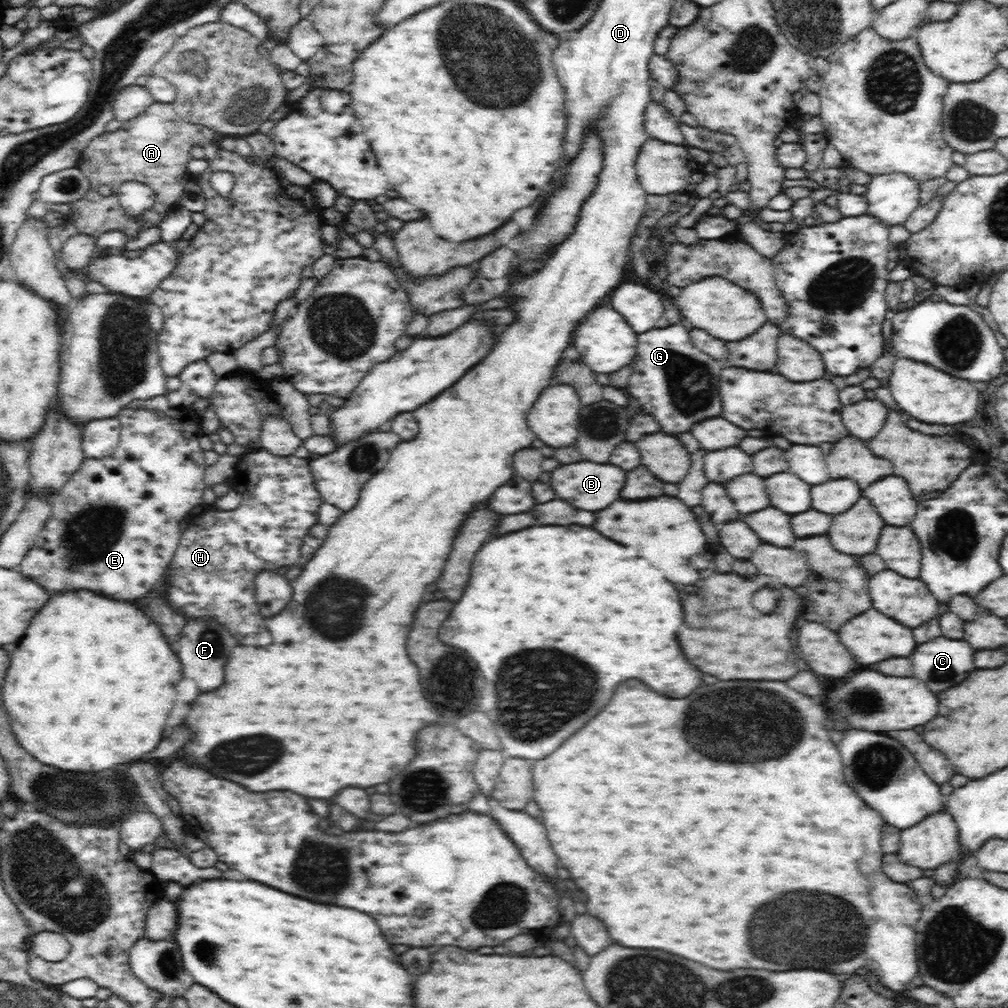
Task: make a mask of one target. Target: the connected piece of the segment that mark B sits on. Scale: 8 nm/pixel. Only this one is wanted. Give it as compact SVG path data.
M576 462L576 464L566 464L566 466L556 468L552 472L550 486L558 494L558 498L568 500L574 508L594 512L594 510L608 508L614 500L618 500L624 482L626 482L626 472L618 466L594 464L594 462Z

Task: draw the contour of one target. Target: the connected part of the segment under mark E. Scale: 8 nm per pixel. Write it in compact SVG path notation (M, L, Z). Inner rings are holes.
M184 407L167 410L152 410L142 408L128 408L121 410L116 418L121 424L121 435L119 446L107 457L101 459L91 459L85 457L80 468L72 473L71 479L59 490L58 494L51 498L52 514L44 523L44 528L40 530L39 535L35 538L31 549L26 553L22 562L16 567L20 574L26 579L32 579L32 582L40 584L49 592L58 593L66 592L69 589L91 589L92 592L104 592L104 596L114 597L116 600L136 600L144 594L149 594L156 586L156 582L162 580L167 573L174 553L180 544L182 528L180 522L191 518L191 510L198 505L204 505L202 493L206 488L203 483L204 470L206 470L204 450L200 447L200 437L204 435L201 425L200 416L194 410Z

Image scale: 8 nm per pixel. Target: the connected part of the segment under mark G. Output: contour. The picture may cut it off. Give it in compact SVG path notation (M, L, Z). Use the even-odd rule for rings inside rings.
M684 326L656 328L652 332L638 334L637 338L638 356L634 358L634 372L629 377L624 394L628 394L630 400L638 400L644 411L654 414L664 432L690 432L696 422L721 417L718 382L724 366L692 346Z

